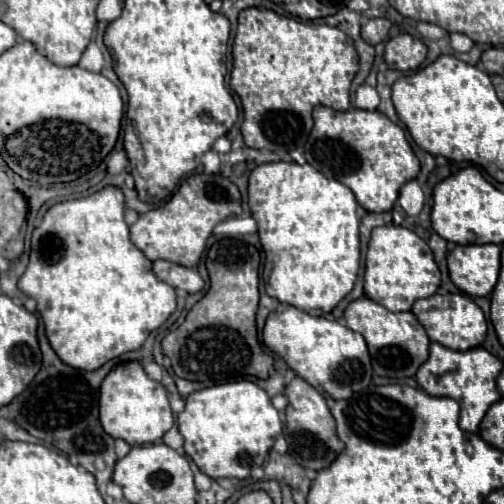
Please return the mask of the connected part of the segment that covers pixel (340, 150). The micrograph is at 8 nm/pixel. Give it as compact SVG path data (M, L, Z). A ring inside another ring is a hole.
M317 106L313 110L313 120L315 126L305 144L307 162L327 178L335 178L349 186L357 202L367 212L393 210L401 186L415 180L419 174L419 160L413 154L403 128L391 122L383 112L359 108L335 112L331 108Z

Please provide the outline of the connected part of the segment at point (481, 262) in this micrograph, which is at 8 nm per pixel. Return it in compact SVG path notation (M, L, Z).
M495 244L455 246L447 256L453 284L469 296L489 296L499 278L501 248Z

